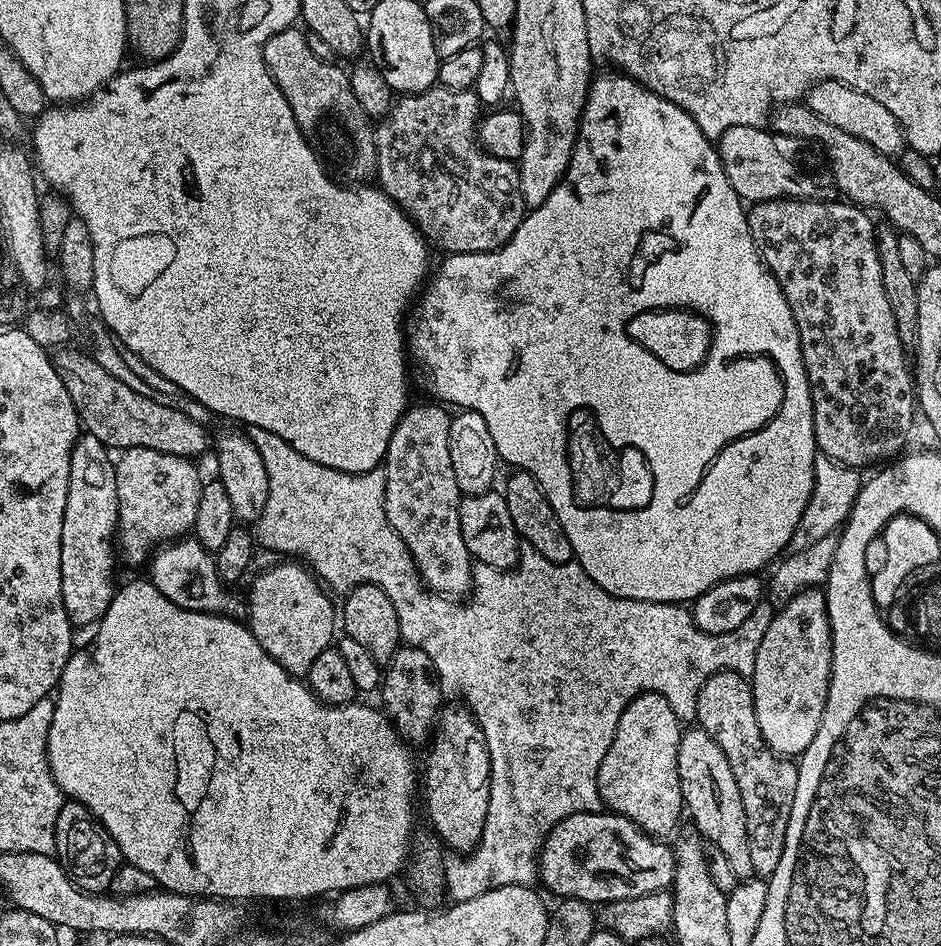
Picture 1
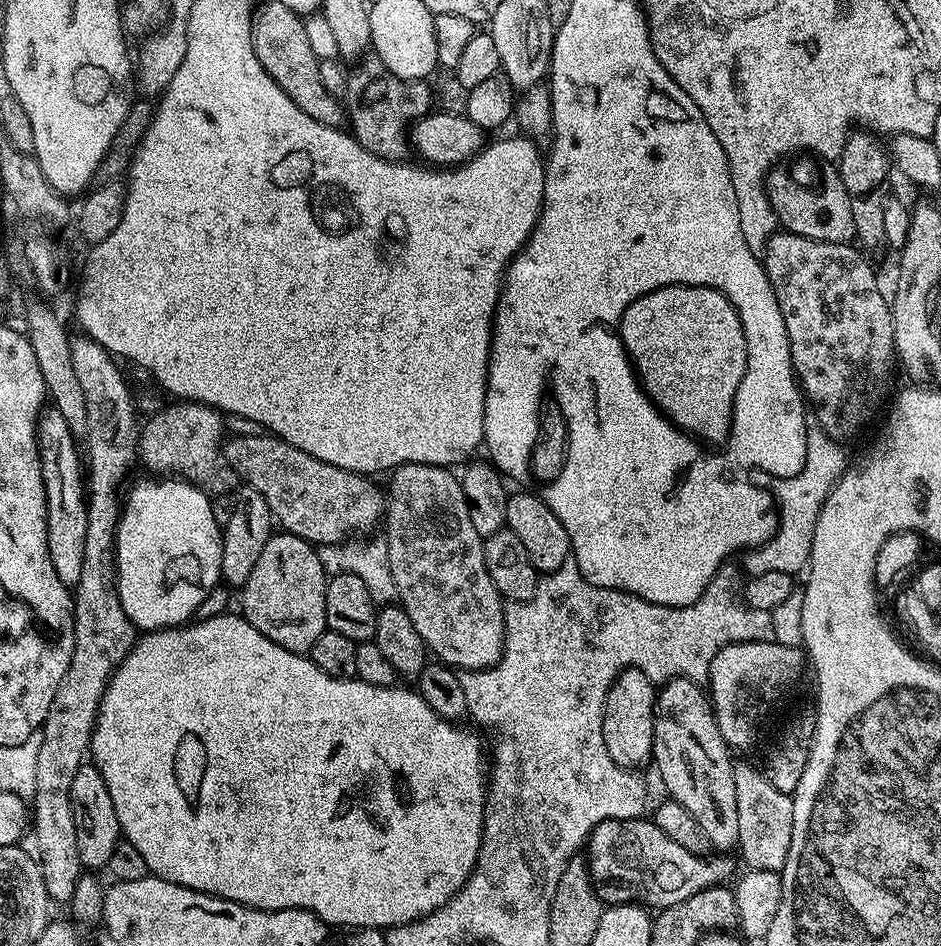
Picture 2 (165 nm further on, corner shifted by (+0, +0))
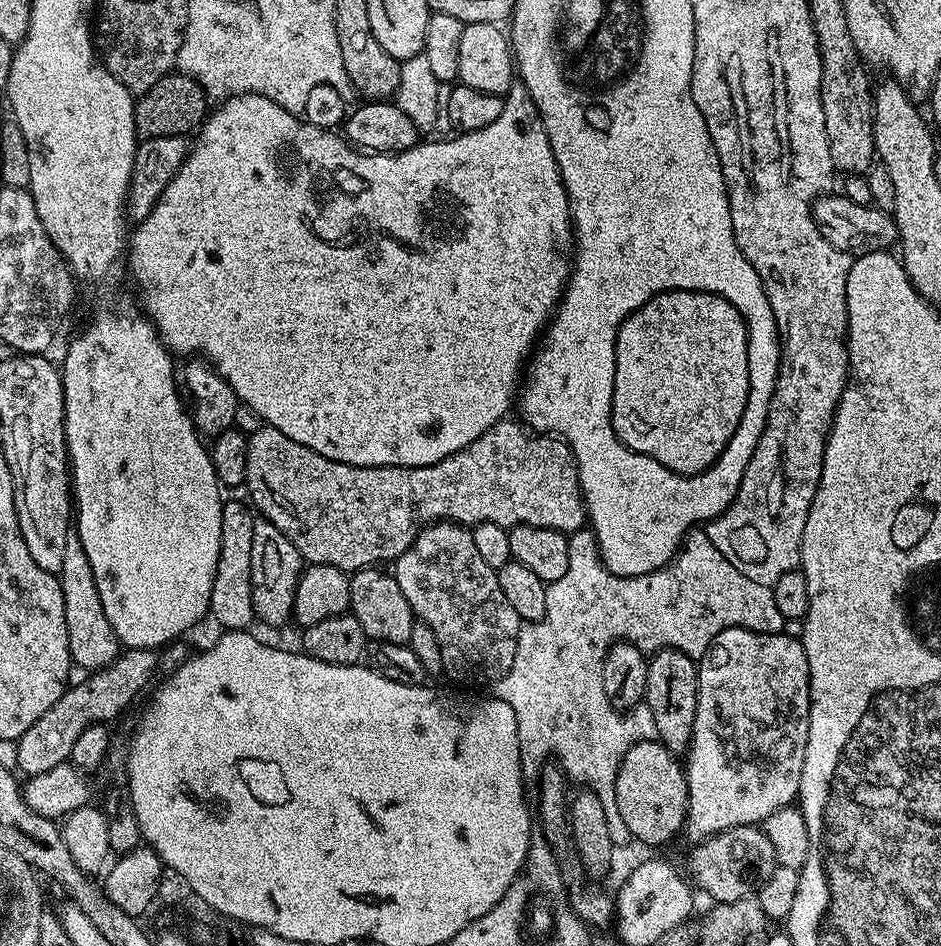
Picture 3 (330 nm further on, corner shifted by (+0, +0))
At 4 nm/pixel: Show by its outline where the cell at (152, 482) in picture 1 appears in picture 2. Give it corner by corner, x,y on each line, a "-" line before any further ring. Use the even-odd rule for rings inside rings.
197,400
168,403
143,421
138,445
139,463
152,471
149,473
175,474
197,486
203,485
222,460
222,445
226,439
224,416
218,409
199,404

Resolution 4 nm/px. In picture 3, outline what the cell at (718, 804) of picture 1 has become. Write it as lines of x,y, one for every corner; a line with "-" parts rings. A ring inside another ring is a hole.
661,648
648,661
646,686
646,703
654,714
660,743
673,754
687,753
688,745
692,743
694,714
698,710
697,661
673,648

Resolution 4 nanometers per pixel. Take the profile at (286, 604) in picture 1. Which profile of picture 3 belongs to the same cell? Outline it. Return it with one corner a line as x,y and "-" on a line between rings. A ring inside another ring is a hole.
267,522
254,526
254,542
250,545
250,578
256,620
264,624
284,624
292,620
294,594
300,574
306,567
300,551
282,534
282,530

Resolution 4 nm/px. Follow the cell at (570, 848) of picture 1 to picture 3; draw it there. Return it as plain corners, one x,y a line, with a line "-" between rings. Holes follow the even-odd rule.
755,824
734,826
709,840
699,841
693,848
696,849
688,856
687,875
699,891
701,888
709,892
716,904
733,904
755,897
778,866
770,838
766,838
763,827

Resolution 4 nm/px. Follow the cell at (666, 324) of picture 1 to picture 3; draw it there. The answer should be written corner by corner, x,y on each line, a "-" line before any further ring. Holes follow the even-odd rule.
662,292
620,324
614,350
612,428
632,452
654,458
679,476
697,476
734,438
749,390
748,331
742,314
726,298
709,292

